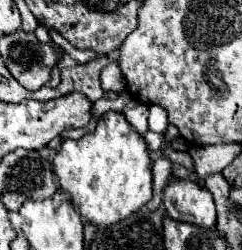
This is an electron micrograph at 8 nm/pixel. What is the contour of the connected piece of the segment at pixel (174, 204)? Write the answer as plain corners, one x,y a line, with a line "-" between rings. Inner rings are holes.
171,180
163,190
163,204
173,220
189,222
201,228
213,228
217,220
215,202
207,188
189,180

